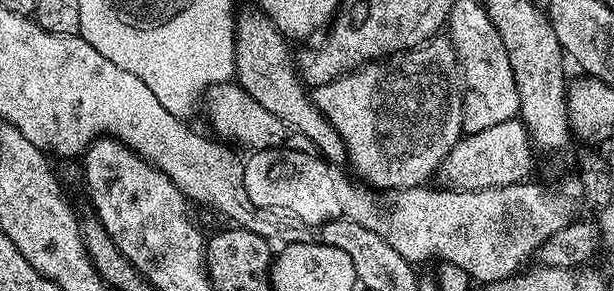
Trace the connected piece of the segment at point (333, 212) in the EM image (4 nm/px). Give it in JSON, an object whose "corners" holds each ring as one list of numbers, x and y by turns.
{"corners":[[283,148,254,151,249,157,244,160,243,180,250,201,257,208,286,207,314,229,329,221,347,218,335,187,339,187,339,179,348,179,348,174,338,164,330,164,318,154]]}

